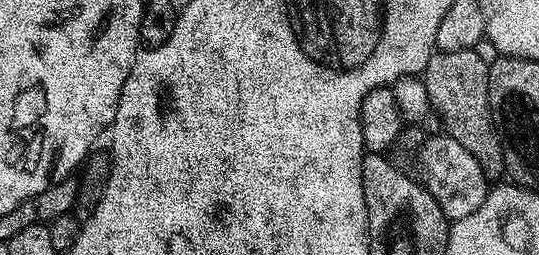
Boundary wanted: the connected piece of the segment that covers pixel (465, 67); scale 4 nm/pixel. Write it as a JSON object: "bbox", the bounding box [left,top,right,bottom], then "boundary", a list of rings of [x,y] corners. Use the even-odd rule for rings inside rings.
{"bbox":[424,49,502,172],"boundary":[[[477,49],[447,50],[436,52],[428,60],[424,71],[426,91],[430,97],[430,105],[442,117],[441,129],[449,138],[456,140],[481,164],[487,172],[501,171],[502,141],[494,131],[494,120],[490,116],[490,101],[488,100],[488,72],[490,67],[487,59],[478,55]]]}

